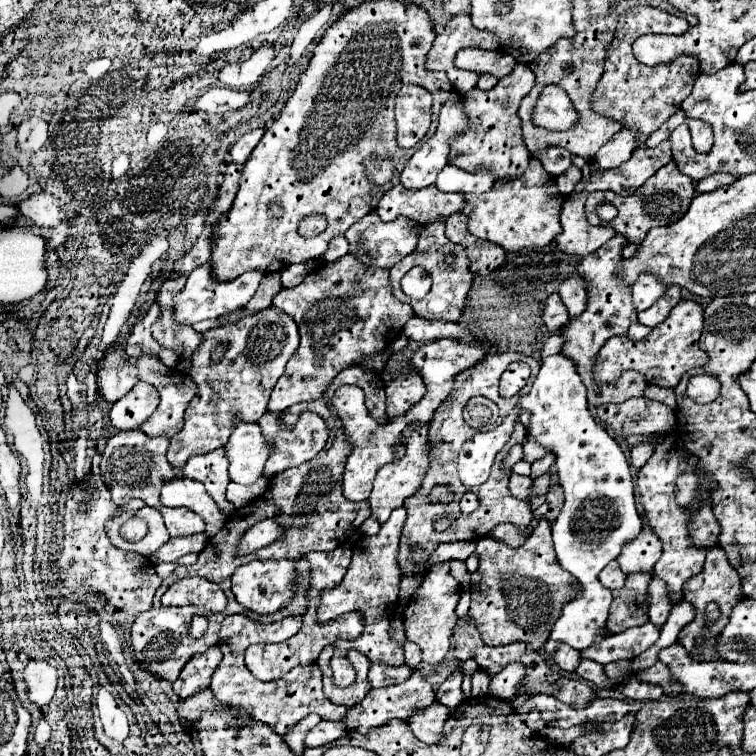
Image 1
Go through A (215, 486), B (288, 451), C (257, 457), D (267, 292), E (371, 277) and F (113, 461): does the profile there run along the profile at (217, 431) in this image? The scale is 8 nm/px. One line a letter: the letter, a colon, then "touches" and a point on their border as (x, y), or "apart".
A: touches (201, 454)
B: touches (261, 415)
C: touches (233, 425)
D: touches (262, 309)
E: touches (291, 355)
F: touches (167, 459)

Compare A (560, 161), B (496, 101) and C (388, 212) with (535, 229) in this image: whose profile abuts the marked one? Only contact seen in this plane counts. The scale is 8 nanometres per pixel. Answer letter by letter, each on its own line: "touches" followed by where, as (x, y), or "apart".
A: touches (544, 167)
B: touches (519, 175)
C: touches (465, 203)

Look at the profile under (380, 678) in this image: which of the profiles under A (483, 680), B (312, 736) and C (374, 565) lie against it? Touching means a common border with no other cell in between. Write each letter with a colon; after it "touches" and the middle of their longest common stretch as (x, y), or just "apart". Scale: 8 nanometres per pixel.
A: apart
B: apart
C: touches (388, 665)

